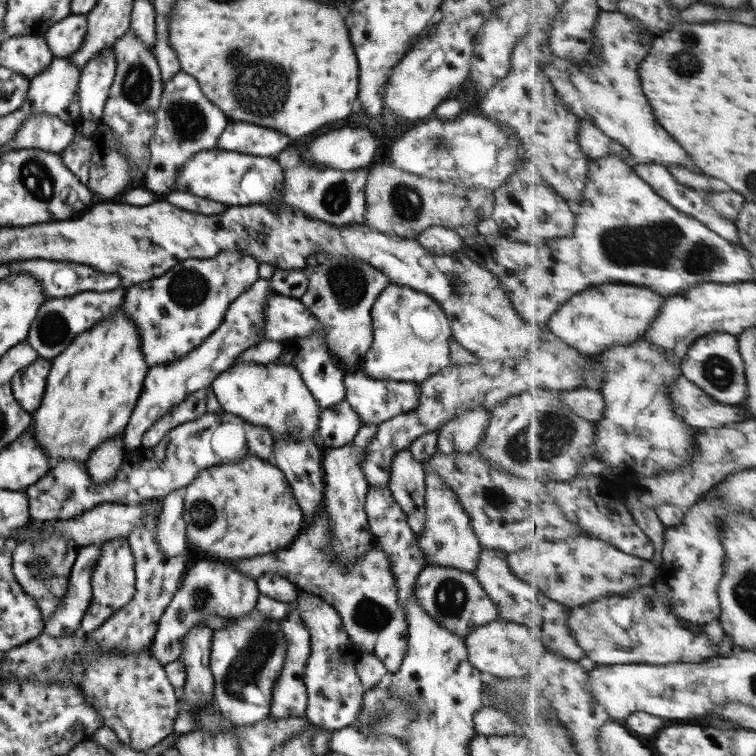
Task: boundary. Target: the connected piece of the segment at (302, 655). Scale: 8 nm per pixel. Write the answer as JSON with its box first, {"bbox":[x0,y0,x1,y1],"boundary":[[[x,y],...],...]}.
{"bbox":[270,604,310,719],"boundary":[[[294,604],[290,614],[280,621],[283,636],[286,637],[286,658],[282,672],[272,690],[272,704],[270,706],[270,717],[285,719],[290,717],[304,717],[307,709],[307,690],[304,680],[304,669],[306,661],[310,657],[310,633],[306,630],[306,624],[302,622],[300,610]]]}

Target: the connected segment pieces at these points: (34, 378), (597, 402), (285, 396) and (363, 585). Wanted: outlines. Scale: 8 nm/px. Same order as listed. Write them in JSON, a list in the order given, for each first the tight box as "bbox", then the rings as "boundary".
[{"bbox":[11,357,51,414],"boundary":[[[40,357],[11,378],[12,394],[25,412],[34,414],[38,411],[51,366],[50,359]]]},{"bbox":[560,387,606,422],"boundary":[[[583,387],[578,390],[560,391],[565,403],[574,408],[579,416],[587,420],[600,422],[606,417],[606,397],[602,388]]]},{"bbox":[211,361,321,438],"boundary":[[[278,361],[268,364],[236,362],[211,384],[223,411],[254,426],[266,426],[276,437],[308,438],[319,431],[321,408],[294,366]]]},{"bbox":[234,508,409,673],"boundary":[[[323,508],[308,526],[304,525],[290,548],[240,560],[234,564],[234,569],[246,572],[254,579],[264,572],[278,574],[298,588],[322,597],[337,610],[353,646],[378,657],[390,673],[398,672],[406,654],[409,634],[407,617],[398,603],[398,587],[387,555],[374,538],[370,549],[357,558],[357,562],[347,565],[329,556],[330,542],[330,517]]]}]

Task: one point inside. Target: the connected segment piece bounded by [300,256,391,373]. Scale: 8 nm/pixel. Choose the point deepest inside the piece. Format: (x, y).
(342, 291)

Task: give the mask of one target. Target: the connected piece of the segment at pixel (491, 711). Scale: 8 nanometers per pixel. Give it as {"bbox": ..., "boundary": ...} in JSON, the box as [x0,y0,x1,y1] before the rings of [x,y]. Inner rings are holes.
{"bbox":[473,704,520,737],"boundary":[[[484,704],[474,713],[473,724],[475,732],[486,737],[520,733],[516,722],[504,711]]]}

